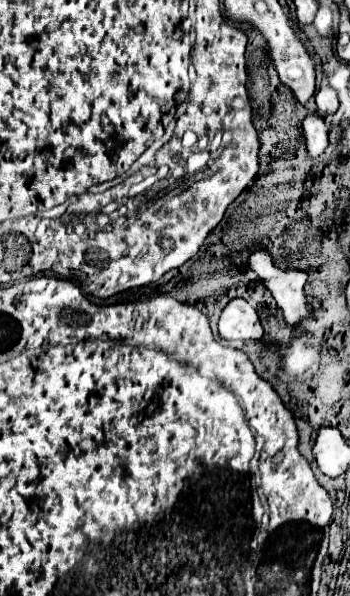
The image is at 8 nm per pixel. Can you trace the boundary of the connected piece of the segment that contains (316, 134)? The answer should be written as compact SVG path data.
M308 113L304 119L304 137L310 157L316 157L316 151L324 151L328 141L322 145L322 139L328 139L328 125L320 113Z

